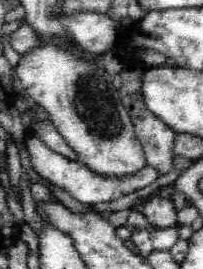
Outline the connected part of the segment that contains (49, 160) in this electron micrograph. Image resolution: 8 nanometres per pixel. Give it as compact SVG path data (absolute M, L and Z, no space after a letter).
M36 144L31 146L31 160L35 173L39 177L42 177L41 181L45 185L50 183L53 187L57 187L57 189L65 189L73 199L77 199L81 203L87 203L90 206L96 203L109 203L109 201L113 201L128 192L143 189L143 187L149 185L161 176L158 175L156 169L146 165L137 174L121 177L121 179L115 179L115 177L100 177L100 175L91 173L91 170L87 169L87 166L78 160L70 160L64 155L55 153L51 149Z

